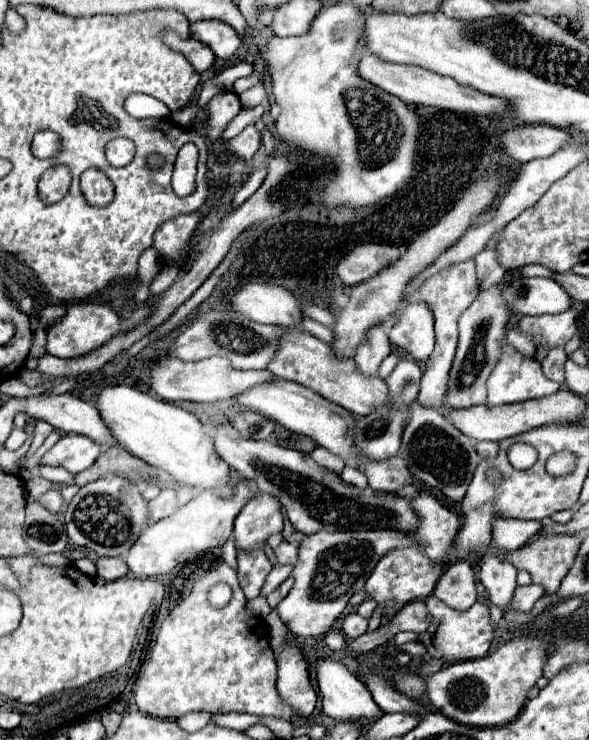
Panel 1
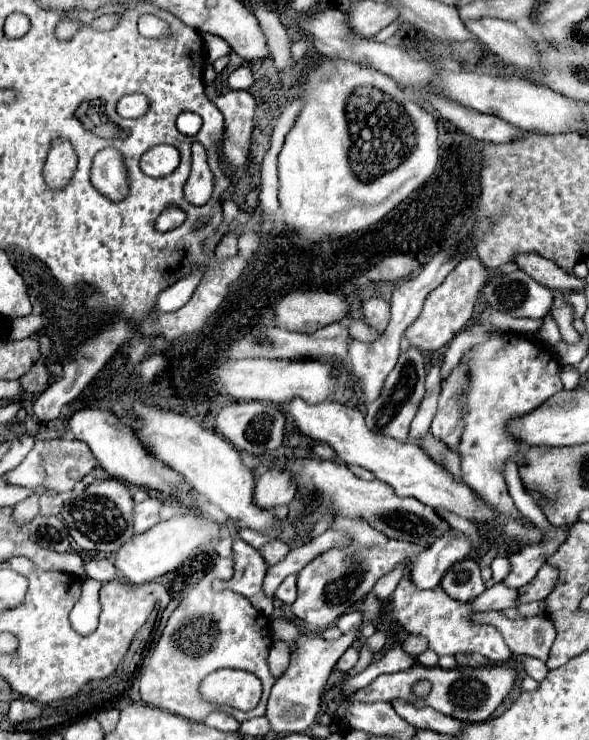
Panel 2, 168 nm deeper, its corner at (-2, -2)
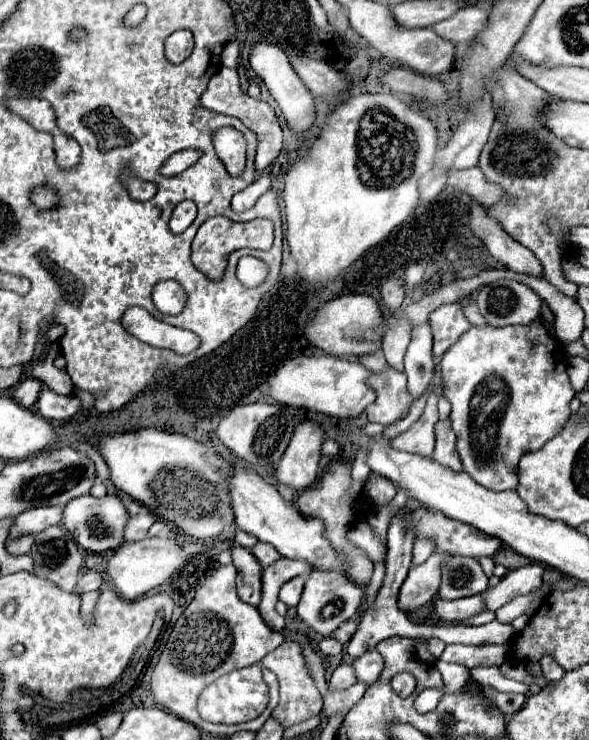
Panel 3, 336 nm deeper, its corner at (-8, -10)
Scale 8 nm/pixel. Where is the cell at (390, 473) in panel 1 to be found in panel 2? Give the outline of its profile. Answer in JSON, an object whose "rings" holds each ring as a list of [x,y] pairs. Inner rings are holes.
{"rings":[[[295,398],[293,402],[283,404],[283,412],[293,416],[295,426],[309,438],[319,440],[329,444],[335,454],[345,462],[345,464],[355,464],[361,468],[367,468],[369,472],[375,474],[377,480],[389,484],[399,496],[411,496],[417,498],[419,502],[435,508],[435,510],[445,510],[445,512],[455,512],[461,518],[467,518],[471,522],[481,522],[481,524],[493,524],[501,528],[509,538],[525,542],[525,544],[535,544],[541,542],[543,532],[535,524],[525,524],[523,520],[515,520],[511,516],[501,516],[495,510],[491,510],[481,496],[465,486],[465,482],[455,480],[449,470],[445,470],[441,464],[437,464],[419,444],[411,442],[401,442],[383,434],[377,434],[365,426],[365,418],[361,410],[353,410],[347,404],[335,404],[335,402],[321,402],[321,404],[305,404],[301,398]]]}

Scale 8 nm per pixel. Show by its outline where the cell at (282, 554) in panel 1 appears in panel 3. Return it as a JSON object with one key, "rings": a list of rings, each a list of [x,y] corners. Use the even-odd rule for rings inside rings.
{"rings":[[[257,542],[257,546],[253,548],[253,554],[261,562],[263,568],[271,566],[271,562],[277,562],[281,558],[281,554],[271,544],[263,544],[263,542]]]}

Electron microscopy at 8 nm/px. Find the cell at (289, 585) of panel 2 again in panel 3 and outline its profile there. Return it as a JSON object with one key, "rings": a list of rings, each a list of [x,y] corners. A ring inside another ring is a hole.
{"rings":[[[297,576],[293,580],[289,580],[287,584],[283,584],[281,592],[279,592],[279,600],[285,602],[289,608],[297,606],[299,604],[299,598],[301,598],[301,592],[303,592],[303,584],[305,584],[305,576]]]}

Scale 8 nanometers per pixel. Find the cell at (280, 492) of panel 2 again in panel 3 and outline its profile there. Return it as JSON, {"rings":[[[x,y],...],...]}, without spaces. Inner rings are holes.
{"rings":[[[309,420],[301,422],[295,428],[287,452],[283,454],[275,470],[277,482],[291,488],[295,494],[309,488],[317,476],[321,444],[323,444],[321,426]]]}

